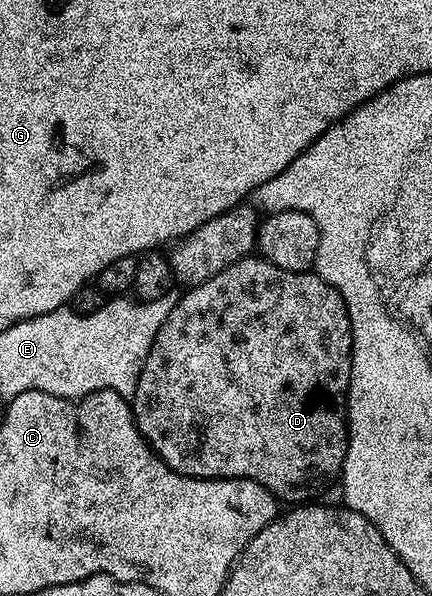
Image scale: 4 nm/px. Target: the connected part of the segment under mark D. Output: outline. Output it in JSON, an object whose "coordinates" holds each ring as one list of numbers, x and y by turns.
{"coordinates":[[252,254,233,262,225,270,218,272,213,278,209,278,205,282,188,287,182,293,177,302,177,306,173,306,173,310,169,314,169,318,165,318,165,322,161,326,161,330,157,330,157,338,153,338,153,346,149,350,149,354,145,358,145,366,141,370,141,378,137,382,137,390,133,397,133,411,135,413,135,424,143,433,143,437,147,439,147,443,163,459,167,465,175,472,180,472,182,476,196,476,199,480,252,480,261,486,265,486,274,494,276,501,295,500,291,502,307,502,315,496,331,479,338,477,343,470,343,459,347,453,347,387,351,381,351,323,349,322,349,314,345,302,341,298,341,294,333,286,329,286,314,271,294,272,293,270,281,270,281,266,273,266,273,262,263,259,258,254]]}

